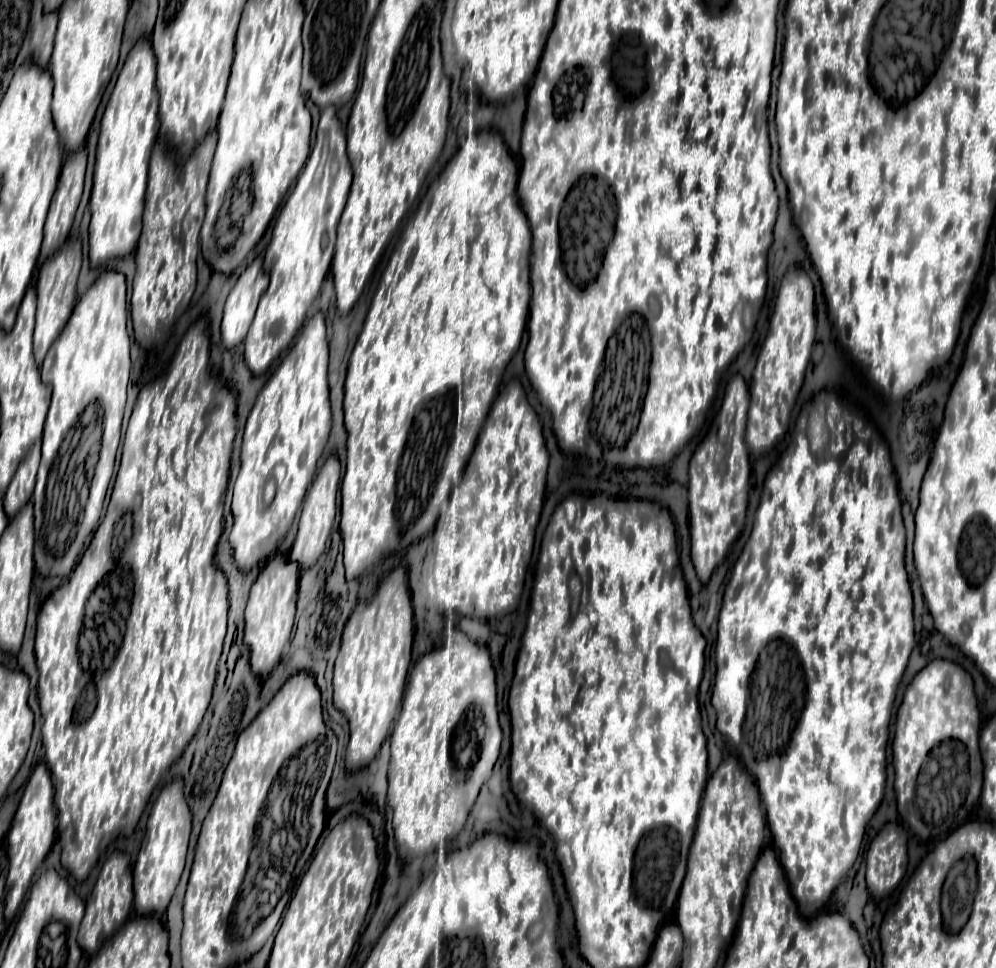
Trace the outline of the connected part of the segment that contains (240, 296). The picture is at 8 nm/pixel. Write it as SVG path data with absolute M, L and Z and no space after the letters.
M257 257L233 287L221 323L221 337L225 351L235 349L245 341L249 325L253 323L253 313L257 311L259 299L269 285L269 275L263 269L263 257Z

